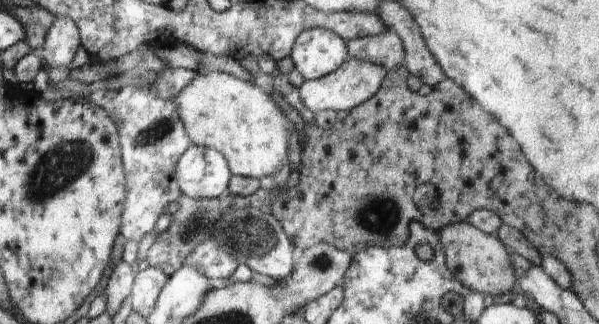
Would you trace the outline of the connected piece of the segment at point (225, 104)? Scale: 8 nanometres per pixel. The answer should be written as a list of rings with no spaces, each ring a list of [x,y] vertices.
[[[218,70],[199,72],[190,85],[176,95],[175,106],[191,143],[218,150],[226,158],[233,174],[260,179],[273,174],[284,162],[288,162],[288,136],[292,125],[270,95],[254,82],[242,81]]]

